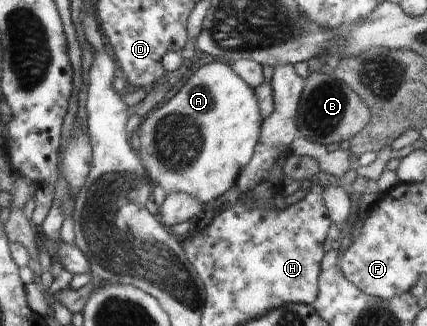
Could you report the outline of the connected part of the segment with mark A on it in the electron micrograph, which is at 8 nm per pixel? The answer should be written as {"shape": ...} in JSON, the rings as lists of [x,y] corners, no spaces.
{"shape":[[[206,63],[194,71],[185,85],[167,103],[156,106],[143,117],[138,128],[137,154],[146,169],[145,173],[155,181],[160,197],[183,193],[206,204],[229,191],[239,171],[252,161],[256,146],[259,145],[263,121],[256,89],[231,64]]]}

